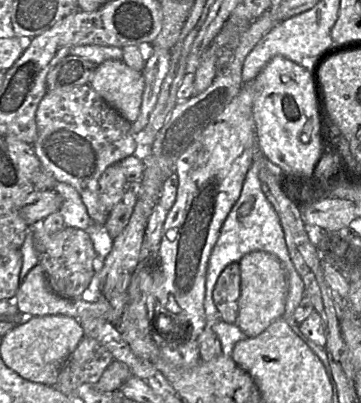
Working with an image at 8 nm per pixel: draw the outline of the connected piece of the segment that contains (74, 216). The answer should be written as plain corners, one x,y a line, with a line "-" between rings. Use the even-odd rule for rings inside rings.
57,183
53,189
61,198
59,213
64,228
73,228
86,232
92,222
75,189
64,183

